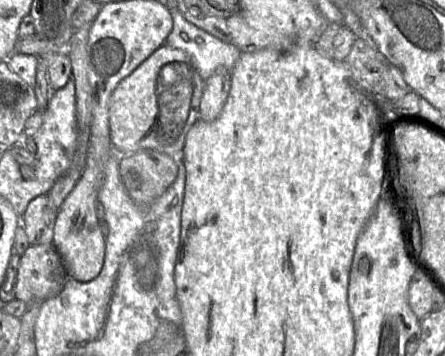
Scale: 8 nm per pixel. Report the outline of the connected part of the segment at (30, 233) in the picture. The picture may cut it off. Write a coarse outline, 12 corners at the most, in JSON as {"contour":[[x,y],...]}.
{"contour":[[47,195],[20,222],[30,245],[52,243],[58,210]]}

